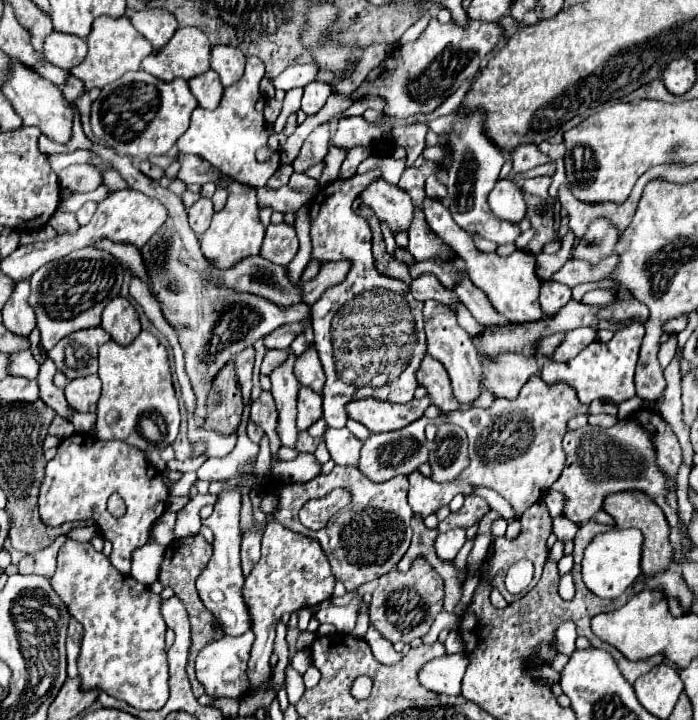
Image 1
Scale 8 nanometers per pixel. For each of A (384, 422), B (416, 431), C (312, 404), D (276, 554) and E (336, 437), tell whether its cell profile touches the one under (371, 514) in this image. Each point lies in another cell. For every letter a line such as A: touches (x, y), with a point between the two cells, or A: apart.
A: apart
B: touches (379, 481)
C: apart
D: touches (288, 528)
E: touches (346, 465)

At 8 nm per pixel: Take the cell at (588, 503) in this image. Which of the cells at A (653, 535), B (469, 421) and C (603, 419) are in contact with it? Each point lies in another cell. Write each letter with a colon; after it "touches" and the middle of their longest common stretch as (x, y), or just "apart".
A: touches (625, 491)
B: touches (565, 459)
C: touches (604, 427)

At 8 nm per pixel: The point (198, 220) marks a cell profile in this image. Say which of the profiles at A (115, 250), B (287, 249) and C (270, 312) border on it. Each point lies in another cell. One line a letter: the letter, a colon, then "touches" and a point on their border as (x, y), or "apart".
A: apart
B: apart
C: touches (190, 226)

